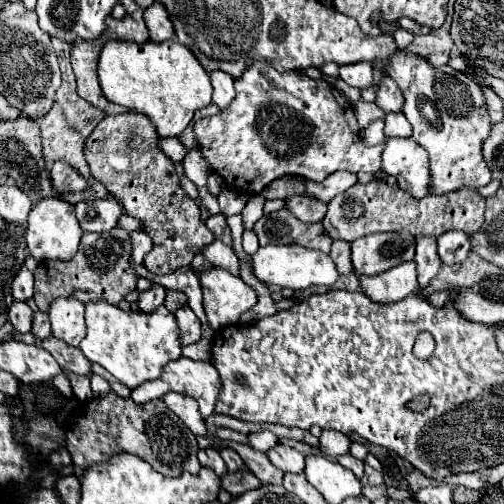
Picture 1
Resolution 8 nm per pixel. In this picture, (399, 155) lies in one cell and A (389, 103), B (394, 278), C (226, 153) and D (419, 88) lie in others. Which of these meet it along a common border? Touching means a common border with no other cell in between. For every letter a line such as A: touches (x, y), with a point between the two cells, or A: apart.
A: apart
B: apart
C: touches (381, 156)
D: touches (428, 160)

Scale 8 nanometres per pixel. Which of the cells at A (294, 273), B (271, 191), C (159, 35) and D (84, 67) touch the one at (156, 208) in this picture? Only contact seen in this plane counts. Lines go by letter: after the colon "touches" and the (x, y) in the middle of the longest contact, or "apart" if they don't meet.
A: apart
B: apart
C: apart
D: touches (116, 114)

